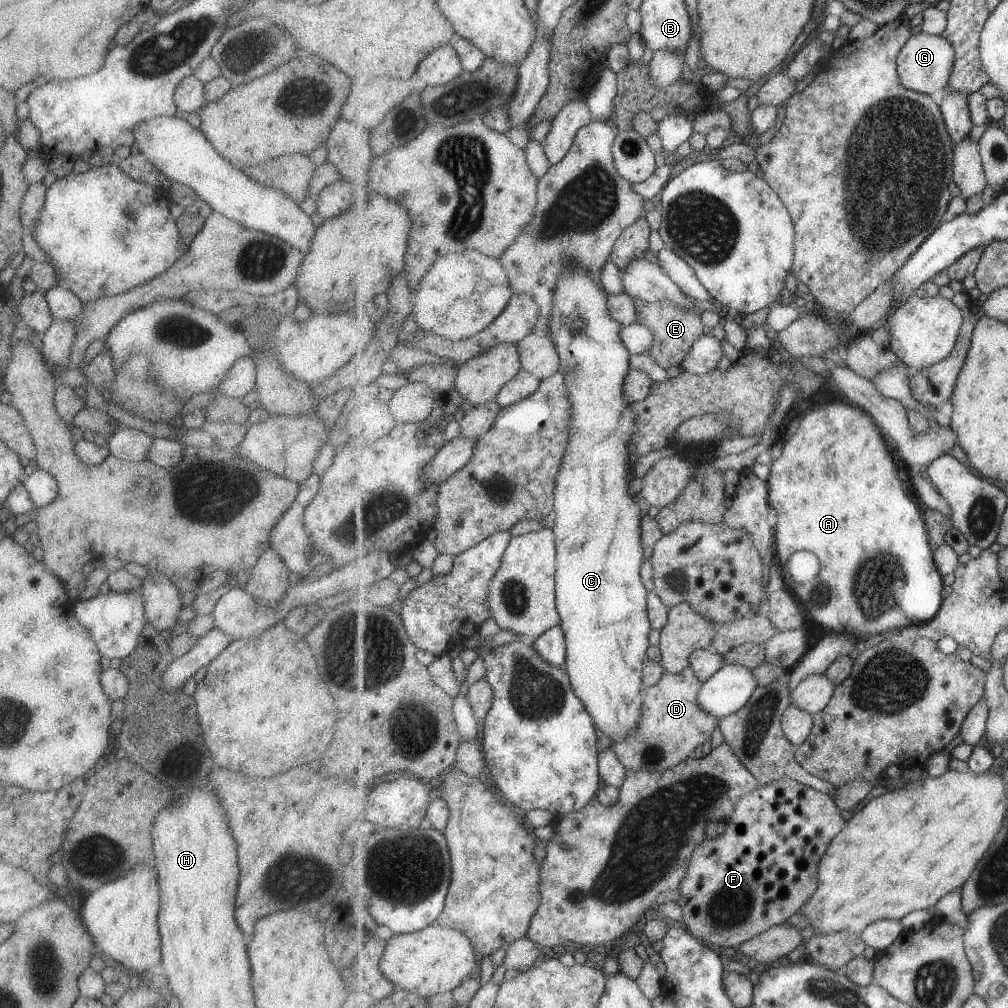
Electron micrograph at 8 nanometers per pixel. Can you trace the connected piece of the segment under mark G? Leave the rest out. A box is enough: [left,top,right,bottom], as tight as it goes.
[898,31,956,95]

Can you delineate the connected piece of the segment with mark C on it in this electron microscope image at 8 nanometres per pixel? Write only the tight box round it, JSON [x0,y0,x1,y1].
[551,265,652,742]

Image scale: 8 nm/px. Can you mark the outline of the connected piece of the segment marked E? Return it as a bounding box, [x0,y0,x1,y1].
[634,298,706,370]

